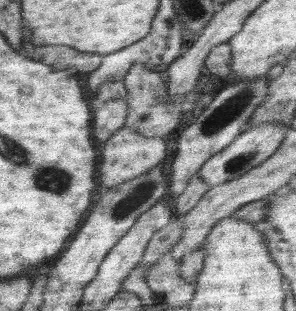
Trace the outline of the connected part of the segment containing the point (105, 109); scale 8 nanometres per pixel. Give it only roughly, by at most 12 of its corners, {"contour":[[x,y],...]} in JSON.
{"contour":[[129,100],[106,101],[93,113],[97,151],[126,121]]}

